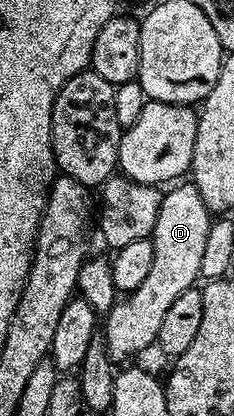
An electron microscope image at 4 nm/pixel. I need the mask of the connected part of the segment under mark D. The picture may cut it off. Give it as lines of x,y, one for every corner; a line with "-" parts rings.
190,181
172,186
171,192
164,194
157,213
155,230
149,236
153,245
153,265
149,277
137,285
135,291
120,298
110,311
106,312
107,324
102,324
101,335
107,344
107,353
112,360
127,359
159,338
161,321
169,310
169,305
185,293
185,289
196,286
201,279
201,256
209,229
213,222
213,212
201,199
201,193

